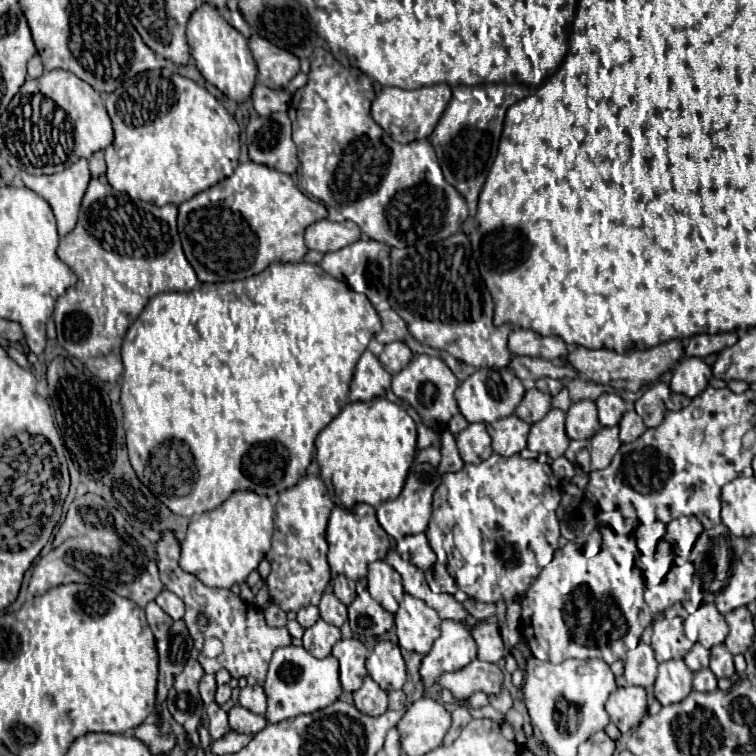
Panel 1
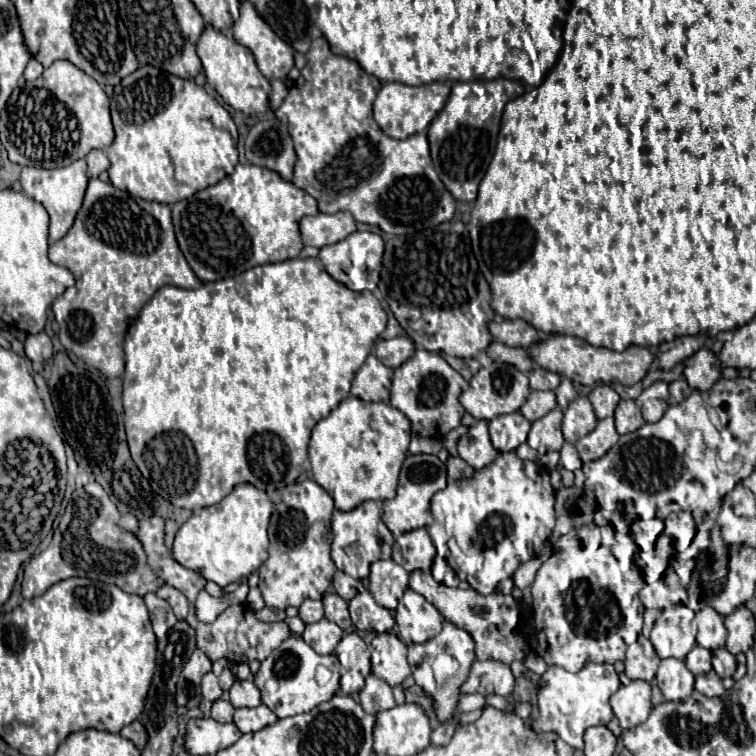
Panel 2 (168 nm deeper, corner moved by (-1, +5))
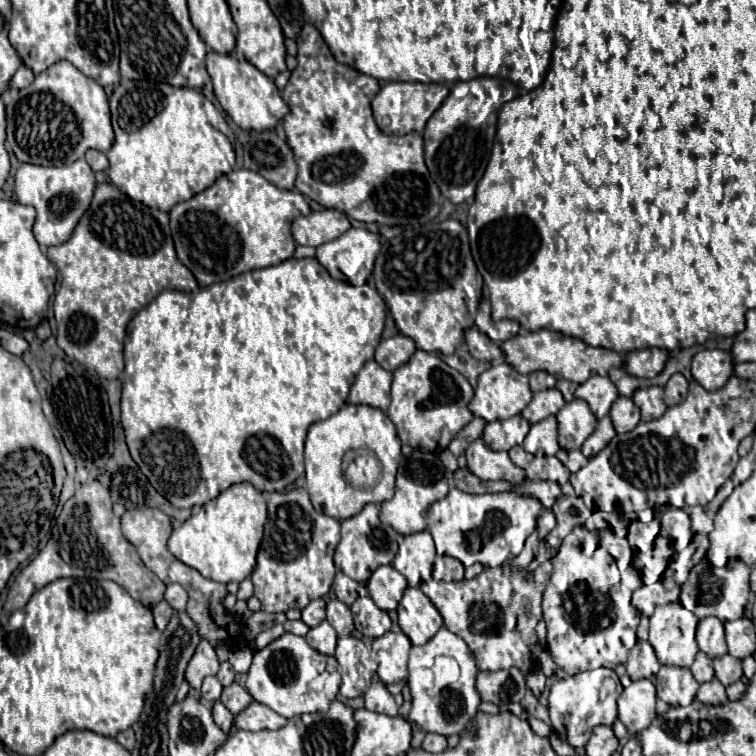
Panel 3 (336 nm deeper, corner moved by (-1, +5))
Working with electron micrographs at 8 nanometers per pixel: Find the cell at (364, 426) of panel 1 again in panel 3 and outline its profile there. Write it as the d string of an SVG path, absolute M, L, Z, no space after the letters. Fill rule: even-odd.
M346 403L338 413L324 421L316 421L308 429L306 437L306 451L304 451L304 463L306 463L306 483L308 483L308 493L312 497L312 503L316 509L322 509L324 513L332 515L334 519L342 521L358 511L362 511L364 505L368 503L384 503L392 499L394 495L394 479L396 479L396 469L400 463L400 447L402 441L398 437L396 425L390 421L390 417L370 405L354 405ZM350 449L370 449L376 453L376 457L382 463L382 479L378 485L372 489L358 489L346 483L342 477L342 457Z

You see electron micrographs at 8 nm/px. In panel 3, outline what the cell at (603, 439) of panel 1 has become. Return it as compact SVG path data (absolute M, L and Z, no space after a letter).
M610 417L600 419L596 431L584 441L584 445L582 445L582 449L580 449L582 455L584 455L584 457L592 457L592 455L600 453L600 451L610 443L610 439L612 439L614 435L616 435L616 431L614 431L614 425L612 425Z

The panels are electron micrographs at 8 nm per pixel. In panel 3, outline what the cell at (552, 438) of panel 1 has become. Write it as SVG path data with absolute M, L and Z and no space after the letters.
M554 415L542 419L540 423L534 423L530 427L530 433L524 439L522 445L532 455L556 455L558 445L558 421Z

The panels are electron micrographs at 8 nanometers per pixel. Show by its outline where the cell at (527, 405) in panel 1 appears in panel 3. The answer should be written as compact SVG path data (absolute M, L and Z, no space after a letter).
M558 389L538 391L532 395L532 401L522 411L522 417L528 419L528 423L538 423L548 415L556 415L564 407L564 403L566 401Z

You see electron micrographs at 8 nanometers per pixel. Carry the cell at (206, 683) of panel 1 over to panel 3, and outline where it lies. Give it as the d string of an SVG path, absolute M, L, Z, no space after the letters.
M206 677L204 683L202 683L202 689L200 689L202 697L206 701L218 701L220 699L220 693L222 693L222 685L216 677Z

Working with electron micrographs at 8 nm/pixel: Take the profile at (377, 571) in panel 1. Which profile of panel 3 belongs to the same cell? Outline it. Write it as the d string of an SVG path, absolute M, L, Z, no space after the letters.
M392 565L378 567L368 581L372 601L384 611L392 611L398 607L406 587L408 587L406 577L400 575Z

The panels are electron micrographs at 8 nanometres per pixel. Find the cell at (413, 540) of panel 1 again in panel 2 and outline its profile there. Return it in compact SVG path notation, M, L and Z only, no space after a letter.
M414 529L397 538L392 547L393 560L406 571L430 571L436 547L426 529Z

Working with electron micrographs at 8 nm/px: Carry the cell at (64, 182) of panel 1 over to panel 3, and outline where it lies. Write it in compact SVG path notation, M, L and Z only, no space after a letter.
M78 159L62 167L40 167L24 163L16 171L16 197L20 203L32 205L36 209L38 217L34 223L34 237L42 247L60 245L72 235L76 223L86 213L92 201L94 187L96 187L94 171L84 159Z

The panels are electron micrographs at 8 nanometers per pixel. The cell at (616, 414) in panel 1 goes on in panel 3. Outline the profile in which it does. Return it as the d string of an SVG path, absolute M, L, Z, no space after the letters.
M592 375L592 379L588 379L586 383L582 383L574 397L578 399L584 399L592 413L596 415L596 419L602 419L608 415L612 403L616 401L618 397L618 391L614 387L614 383L610 381L610 377L600 377L600 375Z

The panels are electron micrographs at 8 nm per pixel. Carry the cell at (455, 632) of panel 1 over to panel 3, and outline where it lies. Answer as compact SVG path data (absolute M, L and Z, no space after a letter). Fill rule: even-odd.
M442 627L428 643L420 647L412 647L412 655L408 661L408 687L412 691L412 711L410 721L428 733L440 733L440 735L460 735L466 725L474 719L480 695L476 695L476 661L472 657L472 651L468 649L466 641L446 627ZM448 659L458 661L458 675L448 677Z

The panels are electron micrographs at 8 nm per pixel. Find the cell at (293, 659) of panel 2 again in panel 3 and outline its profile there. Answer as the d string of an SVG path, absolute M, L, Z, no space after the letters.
M284 633L262 651L254 653L252 667L248 671L246 689L258 701L268 705L282 717L296 717L304 713L328 711L330 703L338 695L340 673L336 671L336 659L312 649L304 637Z

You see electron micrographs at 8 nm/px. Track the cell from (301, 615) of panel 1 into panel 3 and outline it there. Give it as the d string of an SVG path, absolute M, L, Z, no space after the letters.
M314 599L302 609L302 621L308 627L316 627L326 619L326 601L324 599Z

